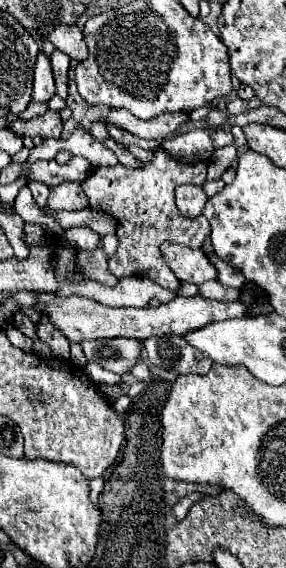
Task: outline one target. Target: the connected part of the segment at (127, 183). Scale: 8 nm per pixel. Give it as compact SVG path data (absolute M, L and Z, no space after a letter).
M158 149L154 159L144 163L142 169L128 169L122 163L114 167L96 167L92 169L90 177L82 181L82 189L90 201L90 209L104 211L112 217L116 217L118 227L118 249L114 257L108 261L108 269L120 279L126 275L142 275L148 277L150 281L158 283L164 289L176 291L180 287L180 281L174 281L174 277L166 277L158 281L154 277L154 267L160 269L162 265L156 265L154 261L160 257L160 243L182 243L186 247L202 247L206 237L174 237L168 235L168 229L174 227L184 227L184 217L176 209L174 203L174 189L182 183L192 183L192 185L204 185L206 181L206 163L200 161L196 165L186 165L176 159L172 159L164 149Z

